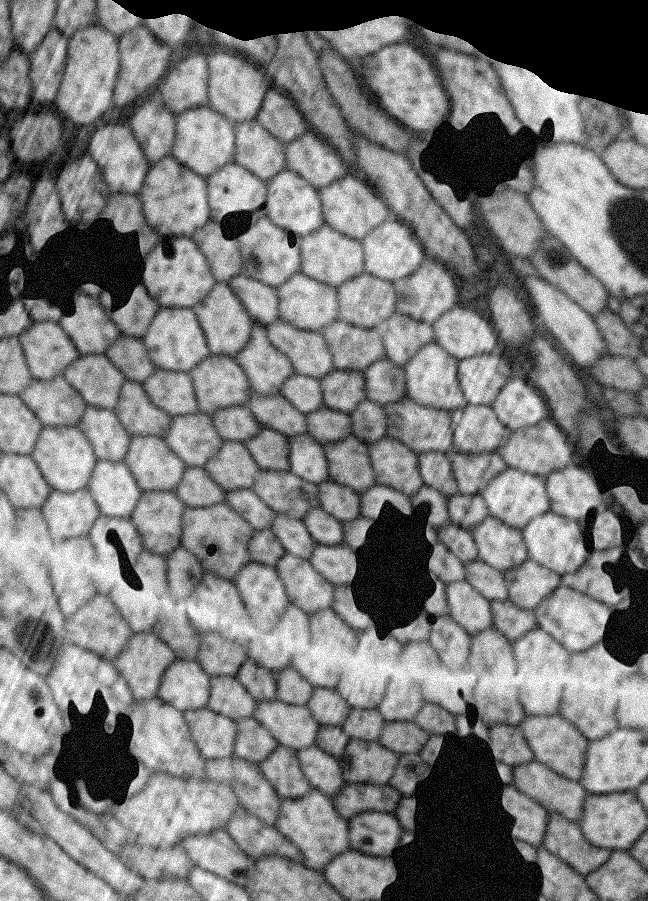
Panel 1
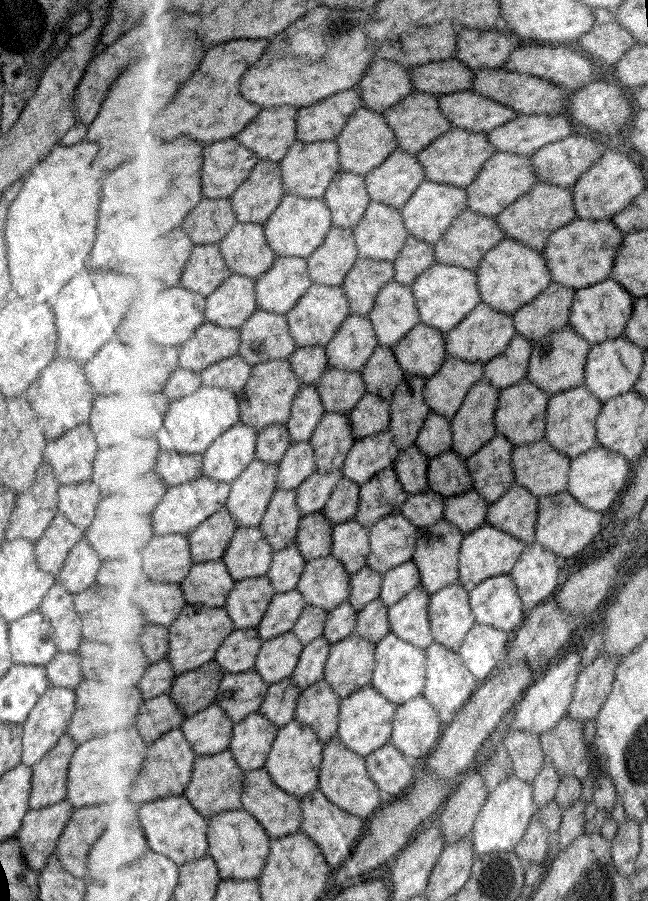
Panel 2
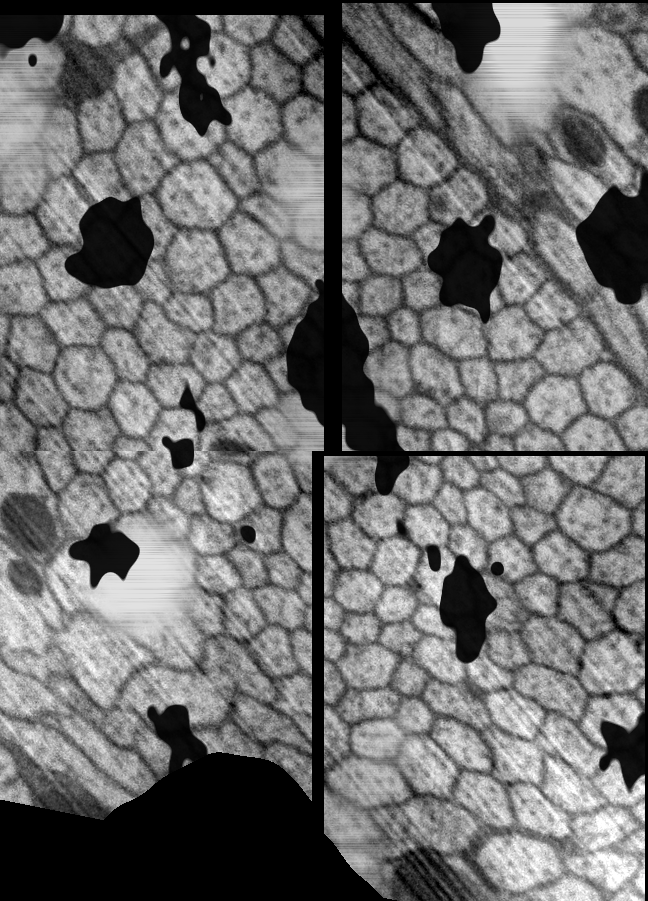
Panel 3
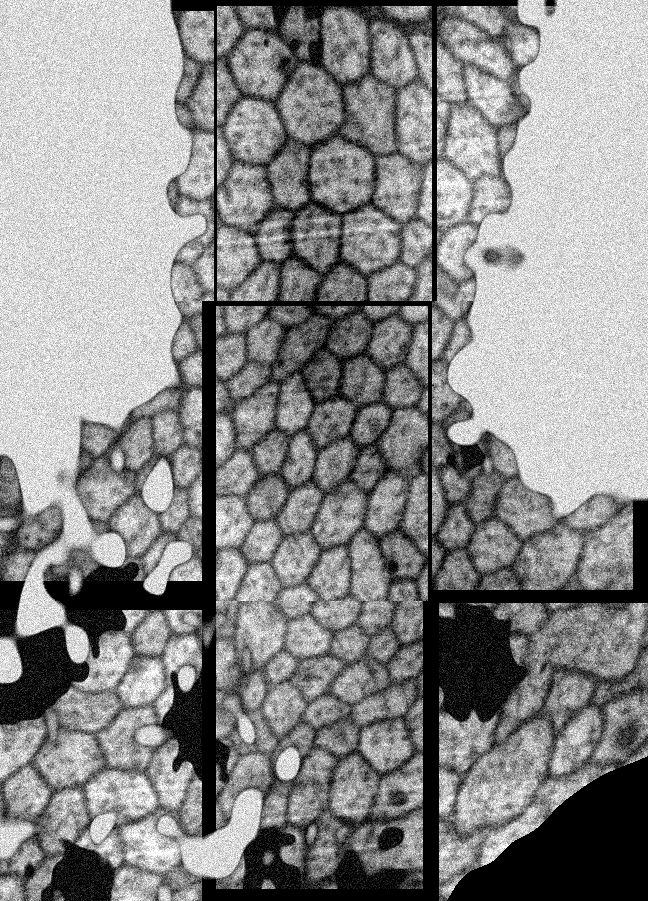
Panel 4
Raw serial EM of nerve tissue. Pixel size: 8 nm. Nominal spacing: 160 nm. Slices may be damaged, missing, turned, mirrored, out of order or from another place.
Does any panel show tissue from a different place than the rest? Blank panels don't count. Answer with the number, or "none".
none

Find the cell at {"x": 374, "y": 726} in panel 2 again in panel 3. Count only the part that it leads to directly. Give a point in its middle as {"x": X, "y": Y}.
{"x": 593, "y": 444}

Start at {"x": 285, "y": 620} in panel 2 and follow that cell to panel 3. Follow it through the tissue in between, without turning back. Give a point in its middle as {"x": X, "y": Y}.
{"x": 448, "y": 500}

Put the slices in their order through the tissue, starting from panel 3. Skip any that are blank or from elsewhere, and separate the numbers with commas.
3, 1, 2, 4

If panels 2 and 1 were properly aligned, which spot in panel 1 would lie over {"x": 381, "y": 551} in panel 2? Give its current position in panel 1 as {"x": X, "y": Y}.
{"x": 398, "y": 463}

